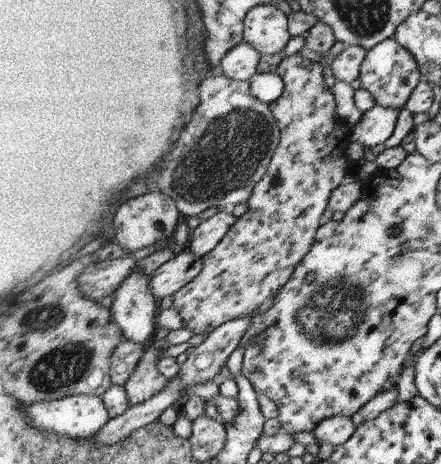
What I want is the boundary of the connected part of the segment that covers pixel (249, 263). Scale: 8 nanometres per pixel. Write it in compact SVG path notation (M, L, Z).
M295 53L282 59L276 73L283 80L283 93L278 100L271 102L270 107L279 128L279 144L274 148L267 174L248 198L248 211L230 226L228 236L216 250L204 257L200 276L175 294L174 306L195 334L211 335L229 320L256 313L264 300L277 294L311 251L321 226L318 220L327 209L330 194L346 176L346 148L350 142L346 129L336 126L334 96L324 86L320 63L310 62L301 53Z

